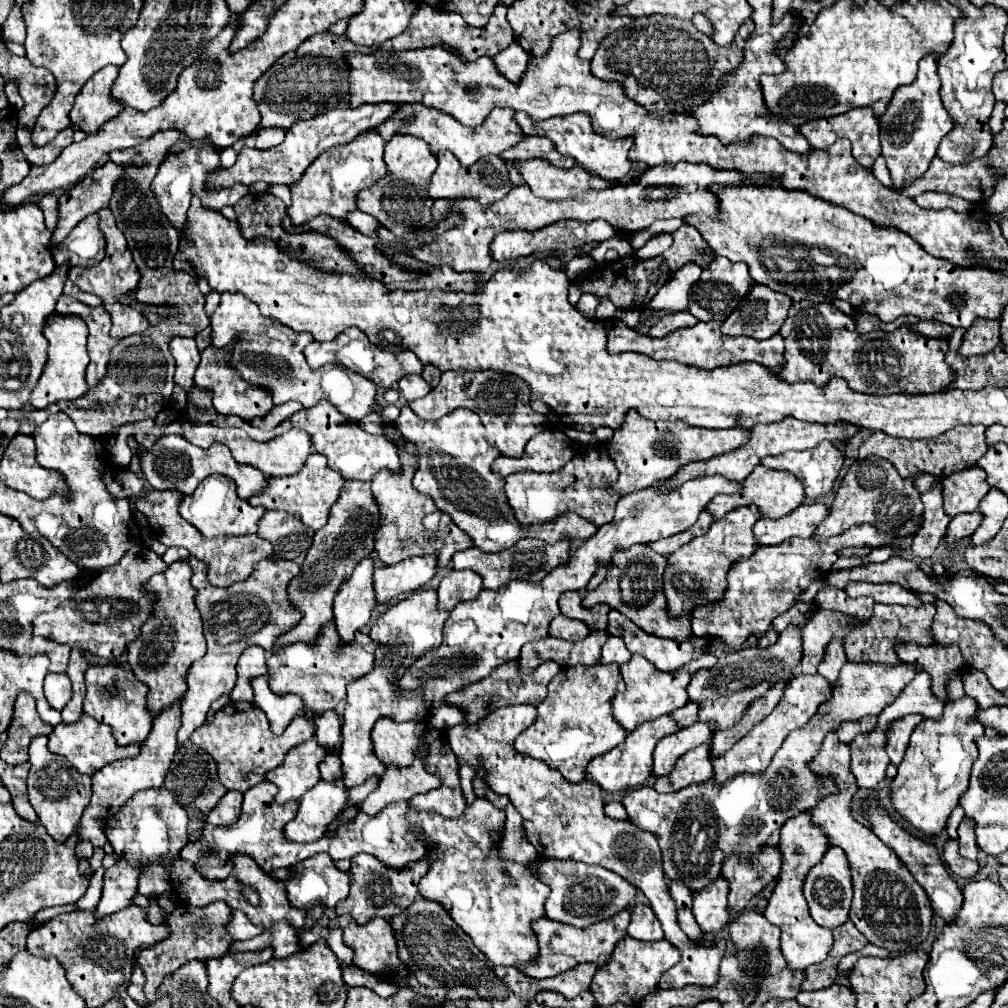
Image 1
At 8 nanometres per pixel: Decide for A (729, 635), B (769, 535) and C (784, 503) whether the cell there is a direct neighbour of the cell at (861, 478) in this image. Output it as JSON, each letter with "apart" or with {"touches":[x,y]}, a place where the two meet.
{"A":{"touches":[874,527]},"B":{"touches":[819,522]},"C":"apart"}

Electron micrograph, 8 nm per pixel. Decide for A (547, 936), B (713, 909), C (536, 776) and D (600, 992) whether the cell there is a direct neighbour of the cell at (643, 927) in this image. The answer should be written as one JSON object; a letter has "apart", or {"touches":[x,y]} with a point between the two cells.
{"A":{"touches":[628,923]},"B":"apart","C":{"touches":[656,918]},"D":{"touches":[644,940]}}

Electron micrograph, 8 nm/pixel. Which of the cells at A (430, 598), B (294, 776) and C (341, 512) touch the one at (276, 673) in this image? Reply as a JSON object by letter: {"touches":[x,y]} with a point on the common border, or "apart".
{"A":{"touches":[367,672]},"B":"apart","C":{"touches":[305,642]}}

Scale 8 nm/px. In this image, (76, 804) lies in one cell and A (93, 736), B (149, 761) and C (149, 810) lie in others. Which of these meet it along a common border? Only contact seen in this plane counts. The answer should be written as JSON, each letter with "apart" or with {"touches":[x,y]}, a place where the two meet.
{"A":{"touches":[66,759]},"B":{"touches":[86,805]},"C":"apart"}

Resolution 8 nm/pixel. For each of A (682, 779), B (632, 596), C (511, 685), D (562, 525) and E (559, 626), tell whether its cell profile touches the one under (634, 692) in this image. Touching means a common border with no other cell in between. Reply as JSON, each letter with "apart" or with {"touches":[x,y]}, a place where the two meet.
{"A":"apart","B":"apart","C":"apart","D":"apart","E":"apart"}

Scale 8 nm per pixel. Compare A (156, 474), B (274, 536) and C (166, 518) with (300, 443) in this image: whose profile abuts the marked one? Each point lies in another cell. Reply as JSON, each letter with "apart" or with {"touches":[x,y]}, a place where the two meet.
{"A":{"touches":[245,463]},"B":"apart","C":"apart"}

